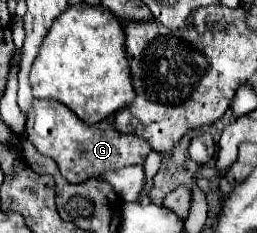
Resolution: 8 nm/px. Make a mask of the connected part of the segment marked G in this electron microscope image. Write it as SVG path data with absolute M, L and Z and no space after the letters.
M54 99L34 101L34 107L30 109L26 119L26 135L42 155L58 163L60 173L72 183L80 183L90 177L100 177L104 171L118 171L128 165L140 165L152 151L152 147L148 147L144 139L116 131L114 119L106 119L96 125L86 125L68 107Z

